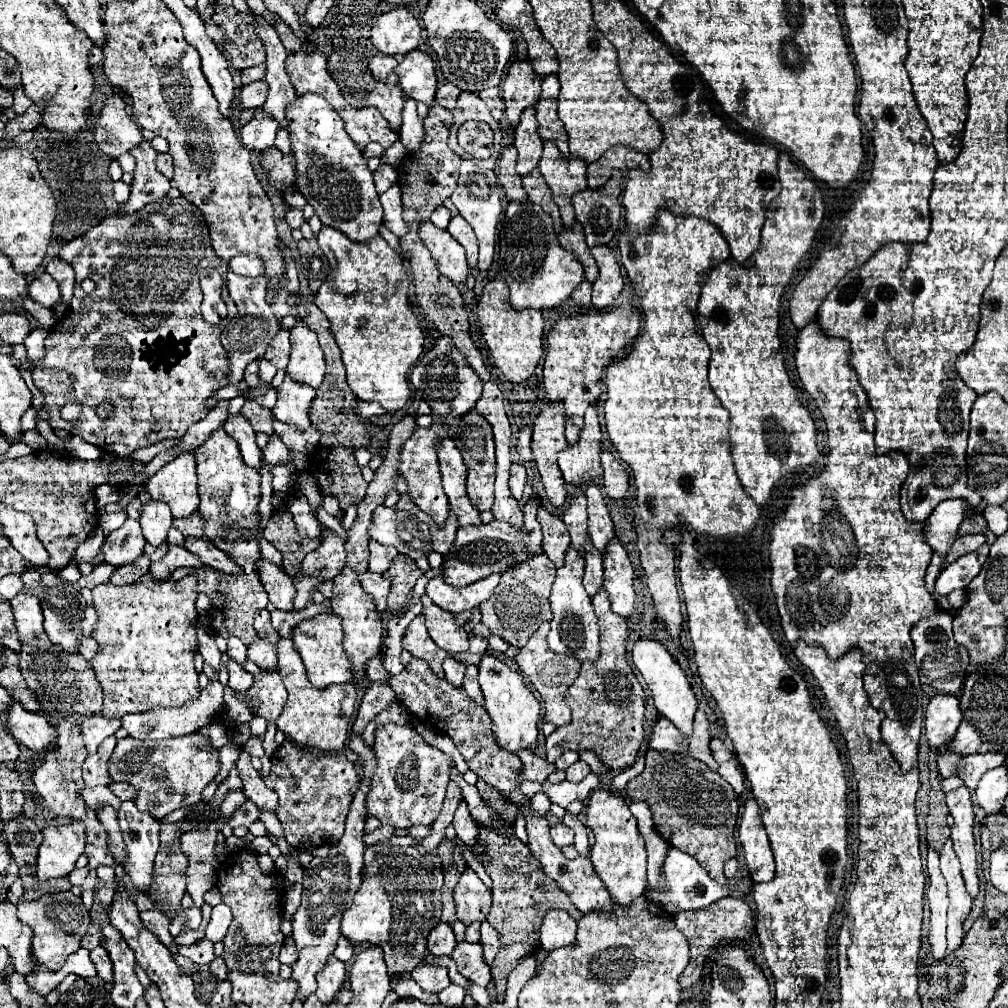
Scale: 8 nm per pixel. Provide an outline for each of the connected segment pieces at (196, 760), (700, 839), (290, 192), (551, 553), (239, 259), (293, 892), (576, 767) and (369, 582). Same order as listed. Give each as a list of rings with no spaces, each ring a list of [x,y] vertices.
[[[188,734],[168,740],[118,740],[114,754],[110,756],[110,776],[114,782],[134,784],[138,790],[136,806],[146,810],[152,818],[160,820],[176,808],[196,804],[202,790],[218,776],[220,758],[218,750],[200,734]]]
[[[648,750],[644,772],[626,784],[626,792],[632,800],[646,800],[650,804],[654,826],[668,844],[694,856],[712,880],[726,882],[722,868],[726,860],[736,856],[734,828],[740,806],[732,786],[718,772],[690,756]]]
[[[290,186],[290,188],[284,192],[284,200],[286,200],[290,206],[294,206],[294,208],[302,208],[302,206],[306,204],[304,196],[302,196],[294,186]]]
[[[550,514],[550,520],[544,520],[540,524],[542,524],[542,532],[544,532],[542,550],[560,568],[564,564],[564,556],[570,546],[568,530],[564,528],[564,522],[554,514]]]
[[[236,256],[230,260],[230,270],[240,276],[260,276],[264,274],[264,268],[260,268],[260,258],[258,256]]]
[[[294,884],[288,888],[286,896],[284,896],[284,918],[292,920],[294,912],[300,906],[300,896],[302,896],[302,884]]]
[[[578,760],[578,762],[574,762],[574,764],[566,770],[566,780],[568,780],[568,782],[582,782],[582,780],[588,776],[588,772],[590,772],[588,764],[584,764],[582,760]]]
[[[364,572],[360,576],[362,588],[376,600],[376,606],[380,612],[386,610],[386,598],[390,592],[390,580],[384,578],[382,574],[372,574],[372,572]]]

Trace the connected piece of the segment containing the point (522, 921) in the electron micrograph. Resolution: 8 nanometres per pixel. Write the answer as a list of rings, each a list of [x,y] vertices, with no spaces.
[[[480,828],[480,846],[484,848],[484,858],[488,858],[488,864],[484,868],[494,882],[492,908],[486,920],[496,928],[500,940],[500,950],[492,964],[492,976],[496,992],[504,994],[510,970],[518,966],[518,962],[524,956],[530,956],[540,948],[540,924],[544,914],[552,908],[566,910],[576,920],[582,914],[570,902],[570,898],[558,888],[558,884],[544,874],[540,862],[532,856],[532,852],[526,848],[524,842],[520,842],[518,838],[504,838],[488,828]]]

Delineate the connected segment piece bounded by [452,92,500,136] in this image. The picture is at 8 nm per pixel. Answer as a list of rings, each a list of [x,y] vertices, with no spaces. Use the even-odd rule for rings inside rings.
[[[462,92],[460,98],[458,98],[458,102],[456,102],[456,108],[452,110],[452,116],[454,116],[452,118],[454,128],[458,128],[460,122],[464,122],[464,120],[484,120],[494,130],[494,136],[500,136],[498,122],[492,118],[488,106],[482,102],[482,98],[478,94]]]

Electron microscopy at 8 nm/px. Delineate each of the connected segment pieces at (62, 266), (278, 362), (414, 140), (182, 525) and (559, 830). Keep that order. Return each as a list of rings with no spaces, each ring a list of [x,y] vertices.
[[[54,258],[48,266],[46,272],[52,274],[52,278],[58,282],[60,286],[60,294],[62,294],[62,302],[70,302],[72,298],[72,290],[74,290],[74,270],[68,262],[62,262],[60,258]]]
[[[280,328],[272,344],[268,346],[268,352],[264,354],[264,358],[272,362],[278,370],[284,370],[288,364],[288,356],[290,356],[290,332],[286,328]]]
[[[408,98],[404,106],[404,122],[400,128],[400,142],[404,144],[406,152],[414,154],[420,150],[420,144],[424,140],[424,126],[422,118],[416,112],[416,100]]]
[[[194,512],[192,516],[184,518],[184,520],[174,520],[174,526],[180,528],[180,532],[184,536],[202,536],[200,532],[200,514]]]
[[[556,824],[550,828],[550,836],[552,836],[552,842],[558,846],[558,848],[564,848],[564,846],[570,846],[574,842],[574,836],[572,836],[572,830],[564,824]]]

